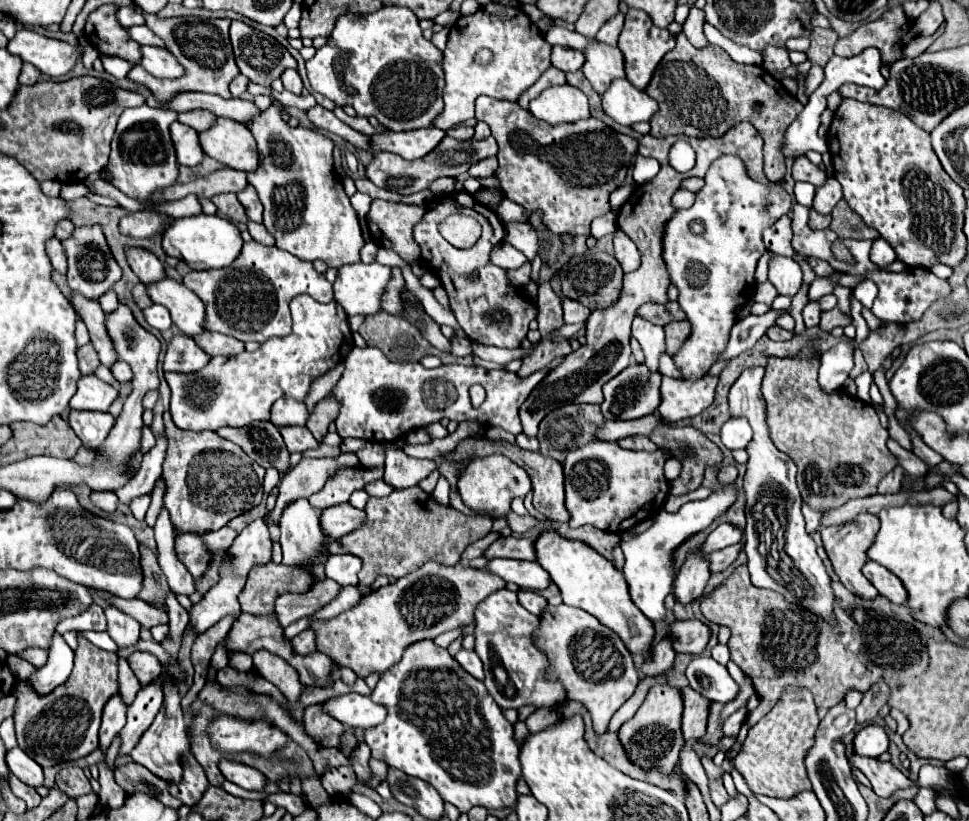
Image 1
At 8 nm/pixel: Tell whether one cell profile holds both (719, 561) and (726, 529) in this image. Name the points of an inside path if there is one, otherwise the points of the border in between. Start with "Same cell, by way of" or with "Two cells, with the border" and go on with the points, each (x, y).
Two cells, with the border (704, 556), (710, 555), (712, 552), (717, 552), (718, 550), (723, 550), (724, 548), (732, 547), (734, 544), (741, 543)

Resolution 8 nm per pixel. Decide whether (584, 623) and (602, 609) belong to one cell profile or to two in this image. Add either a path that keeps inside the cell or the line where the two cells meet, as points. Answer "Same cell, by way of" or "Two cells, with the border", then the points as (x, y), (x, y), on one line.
Two cells, with the border (564, 603), (568, 606), (581, 608), (588, 612), (588, 614), (598, 618), (604, 626), (613, 630), (624, 641), (624, 644), (633, 655)

